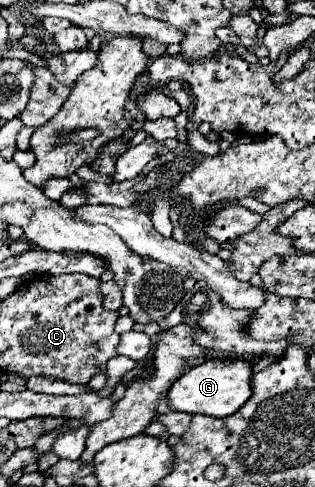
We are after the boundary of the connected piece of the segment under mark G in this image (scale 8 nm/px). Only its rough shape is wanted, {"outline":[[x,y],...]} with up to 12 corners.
{"outline":[[210,358],[168,390],[176,412],[232,416],[252,396],[252,364]]}

